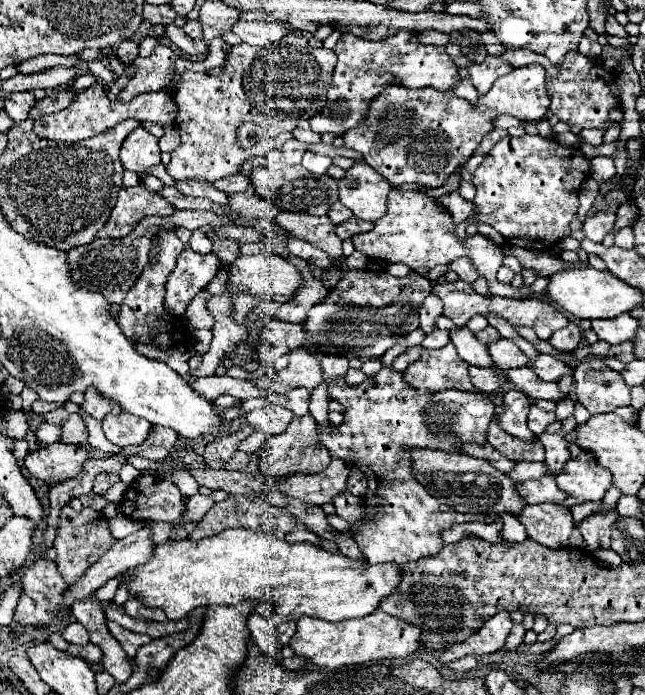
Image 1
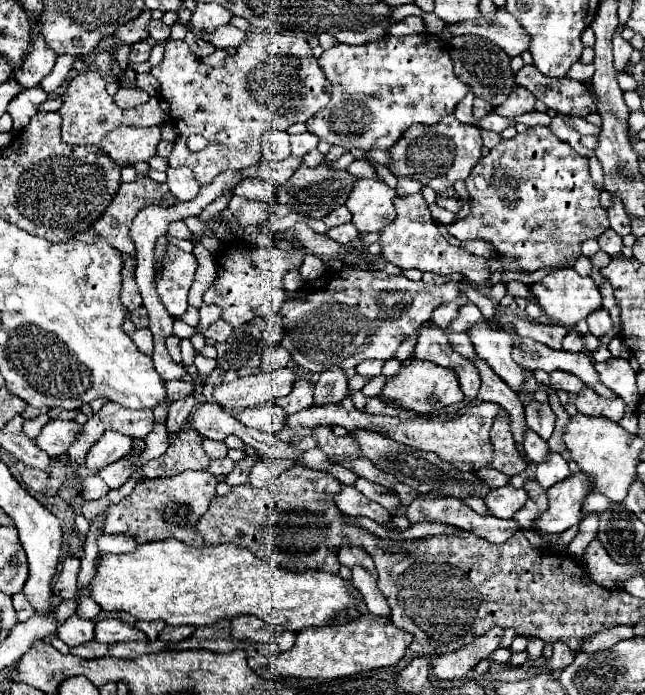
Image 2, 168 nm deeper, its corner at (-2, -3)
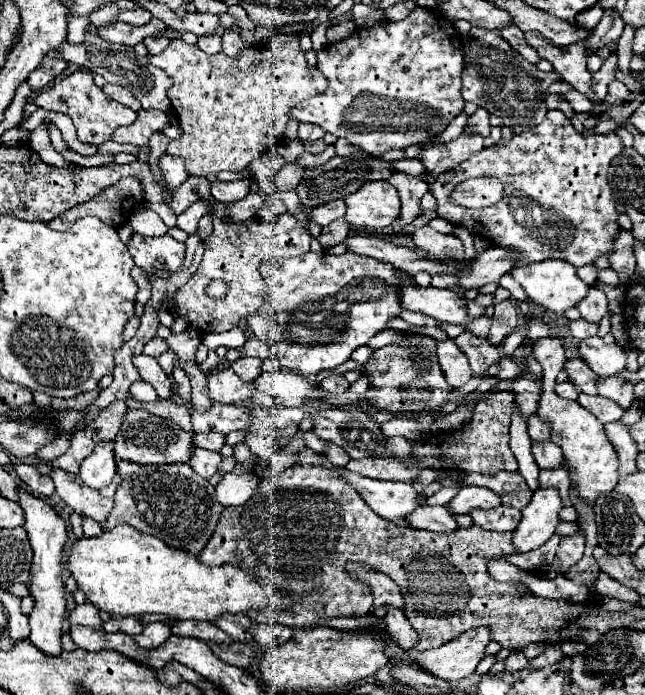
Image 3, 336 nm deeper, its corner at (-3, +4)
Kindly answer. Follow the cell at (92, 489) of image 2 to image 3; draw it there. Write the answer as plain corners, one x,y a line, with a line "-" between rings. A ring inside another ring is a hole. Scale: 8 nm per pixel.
53,469
51,479
55,481
57,495
81,515
87,515
97,523
103,523
109,517
109,511
113,509
113,499
107,499
97,489
87,487
79,479
79,475

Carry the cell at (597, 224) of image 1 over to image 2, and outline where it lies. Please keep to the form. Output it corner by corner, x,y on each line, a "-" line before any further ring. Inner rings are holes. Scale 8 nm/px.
608,228
602,236
598,236
598,244
600,244
600,250
610,256
620,254
620,250
622,250
622,238
612,228

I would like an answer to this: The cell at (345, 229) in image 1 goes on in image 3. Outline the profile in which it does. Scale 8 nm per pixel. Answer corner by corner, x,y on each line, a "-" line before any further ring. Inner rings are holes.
337,219
335,223
329,223
323,227
323,233
319,237
319,243
327,249
327,247
335,247
341,241
345,241
349,235
349,225
345,219

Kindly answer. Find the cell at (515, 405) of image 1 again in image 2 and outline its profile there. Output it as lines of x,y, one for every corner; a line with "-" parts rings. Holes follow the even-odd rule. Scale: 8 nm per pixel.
526,428
524,430
524,452
532,462
538,464
538,462
546,460
546,454
550,452
550,448
548,448
546,440
538,438
538,434
534,434
530,428

